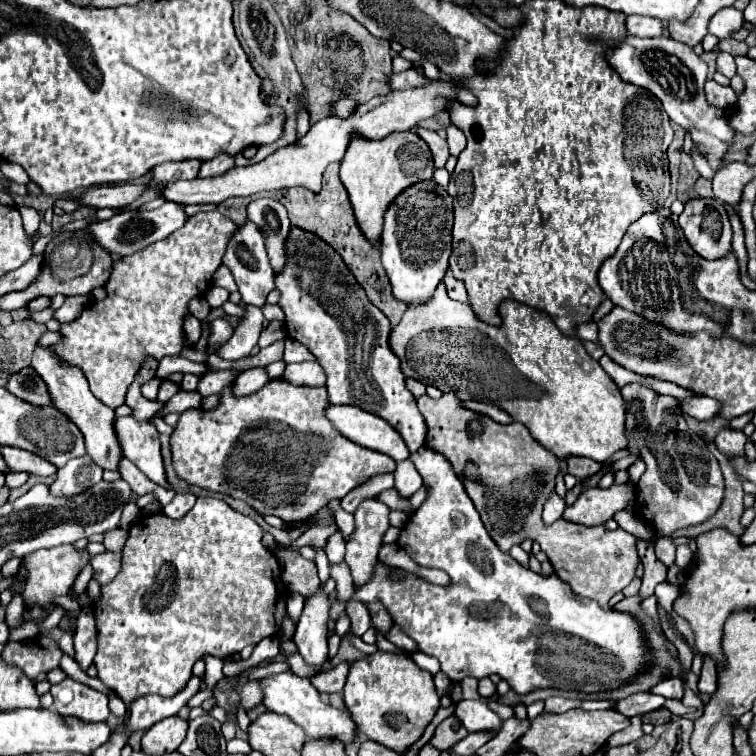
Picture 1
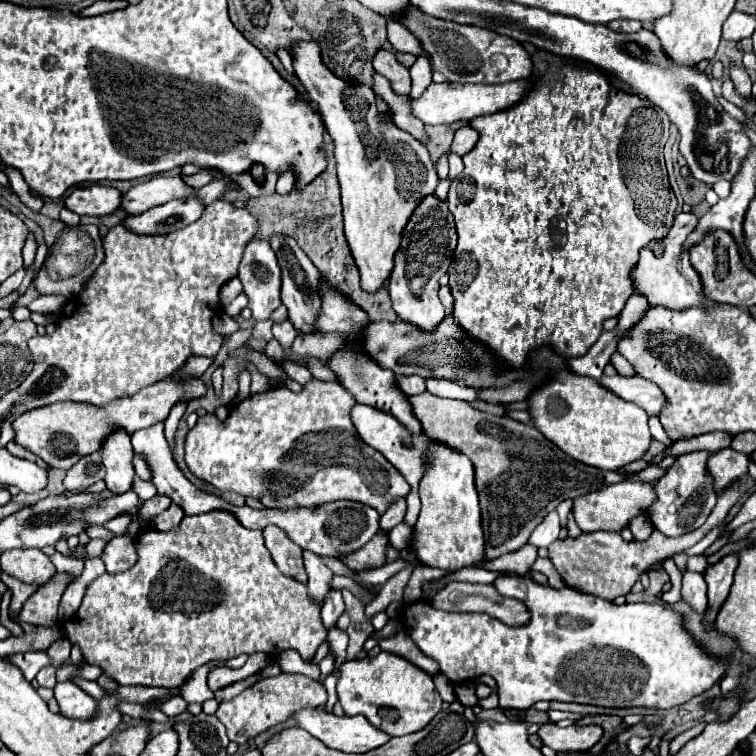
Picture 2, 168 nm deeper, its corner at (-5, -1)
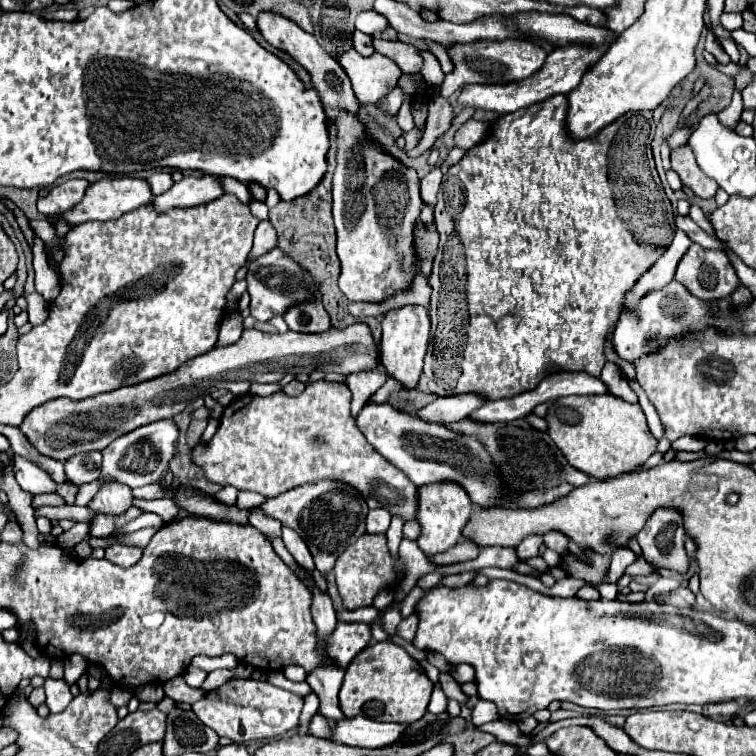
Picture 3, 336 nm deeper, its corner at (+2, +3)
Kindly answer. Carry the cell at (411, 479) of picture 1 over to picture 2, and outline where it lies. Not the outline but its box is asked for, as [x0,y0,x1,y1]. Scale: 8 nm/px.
[379,499,405,533]

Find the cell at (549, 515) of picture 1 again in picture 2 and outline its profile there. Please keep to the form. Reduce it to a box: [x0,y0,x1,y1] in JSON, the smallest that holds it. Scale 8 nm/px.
[529,511,561,547]

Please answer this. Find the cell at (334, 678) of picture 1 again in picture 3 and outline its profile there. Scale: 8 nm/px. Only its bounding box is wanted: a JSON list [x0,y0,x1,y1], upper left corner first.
[192,679,304,743]

